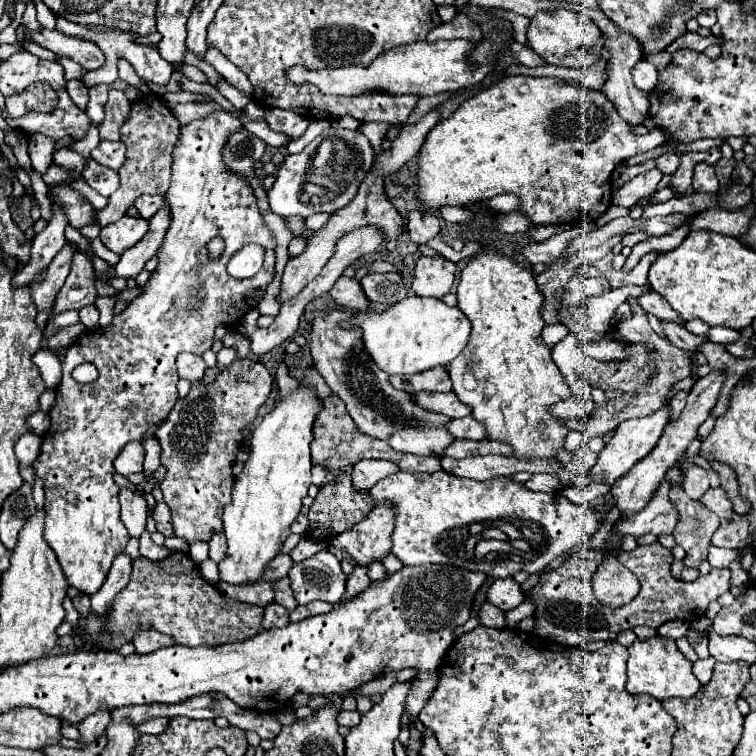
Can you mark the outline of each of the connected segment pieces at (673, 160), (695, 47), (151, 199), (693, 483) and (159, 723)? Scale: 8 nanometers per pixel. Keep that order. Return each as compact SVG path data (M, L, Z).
M665 153L665 155L661 155L661 157L655 161L655 167L657 167L661 173L665 173L665 175L675 173L677 165L679 165L679 155L675 155L675 153Z
M685 33L683 37L679 37L679 41L671 43L667 47L667 53L675 53L679 49L691 49L691 51L697 51L697 53L703 53L707 47L715 45L715 43L723 43L723 37L715 37L715 35L709 35L709 37L701 37L697 33Z
M143 195L143 197L139 197L137 201L135 201L135 207L137 207L137 211L141 213L141 217L143 219L151 219L153 215L155 215L155 211L159 211L159 207L163 205L163 197L159 197L159 195Z
M689 465L685 471L685 481L683 481L683 491L691 497L691 499L699 499L705 491L709 489L709 479L707 479L707 471L697 467L697 465Z
M151 719L147 723L137 725L137 731L141 735L159 735L159 733L165 731L165 727L167 727L167 721L165 719Z

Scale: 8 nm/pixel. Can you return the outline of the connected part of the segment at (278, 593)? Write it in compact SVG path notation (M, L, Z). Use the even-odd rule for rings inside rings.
M287 577L275 581L275 601L277 601L279 605L283 605L287 611L291 611L291 609L297 607L297 601L295 601L295 597L293 597L293 593L291 593L291 587L289 587Z

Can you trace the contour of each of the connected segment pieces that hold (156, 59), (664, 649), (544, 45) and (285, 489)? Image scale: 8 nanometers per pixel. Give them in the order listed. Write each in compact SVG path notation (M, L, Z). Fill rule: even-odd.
M57 17L59 23L55 25L57 31L69 35L69 37L77 37L77 39L83 39L83 41L91 41L95 43L107 57L107 63L97 69L97 71L89 71L85 77L83 77L83 83L87 87L93 87L97 83L113 83L117 79L117 61L119 59L125 59L133 65L135 73L145 79L145 81L151 81L151 83L159 83L159 85L167 85L169 79L171 79L171 73L173 73L173 67L167 65L167 61L163 61L163 57L159 57L159 51L149 47L149 45L141 45L137 43L137 35L129 33L129 31L121 31L121 29L109 29L109 31L95 31L95 29L89 29L89 27L81 27L81 25L75 25L75 23L69 23L69 21L63 21L63 17Z
M661 635L651 637L647 641L635 641L629 647L627 659L627 691L631 695L647 693L657 701L673 699L673 697L691 697L699 691L699 681L691 673L691 661L677 649L673 639L665 639Z
M557 9L557 11L537 13L531 19L527 29L527 45L549 65L587 67L599 61L603 49L603 35L599 33L599 27L583 13Z
M301 383L301 389L267 413L253 429L251 457L233 487L233 499L225 505L223 523L227 535L227 557L219 563L221 581L231 585L255 583L263 577L271 559L281 553L289 527L301 511L301 501L311 485L311 425L321 403L311 385Z

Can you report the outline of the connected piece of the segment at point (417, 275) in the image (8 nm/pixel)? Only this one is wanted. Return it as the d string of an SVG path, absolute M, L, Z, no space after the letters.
M419 257L411 279L411 291L423 297L441 297L449 293L455 279L455 263L437 257Z

